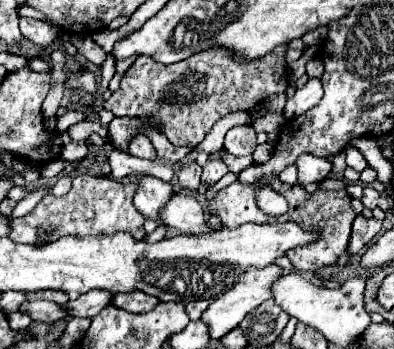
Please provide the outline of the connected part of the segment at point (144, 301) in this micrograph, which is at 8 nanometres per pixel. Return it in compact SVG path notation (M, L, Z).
M122 292L122 294L114 294L112 304L124 308L126 312L150 312L160 304L160 300L144 292Z

